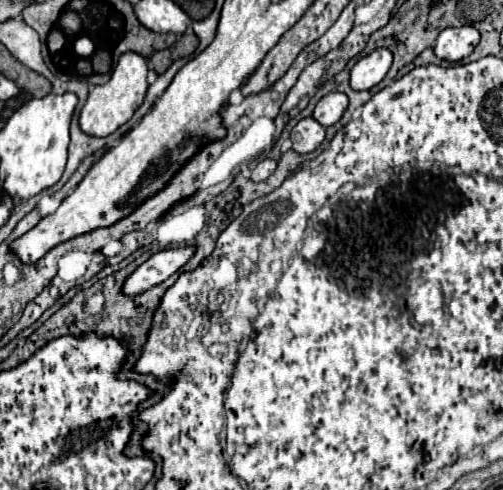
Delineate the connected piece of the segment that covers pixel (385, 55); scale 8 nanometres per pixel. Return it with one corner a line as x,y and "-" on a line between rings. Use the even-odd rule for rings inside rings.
377,48
365,58
361,58
351,70
351,88
353,90
369,90
379,84
387,70
391,68
393,54
387,48

